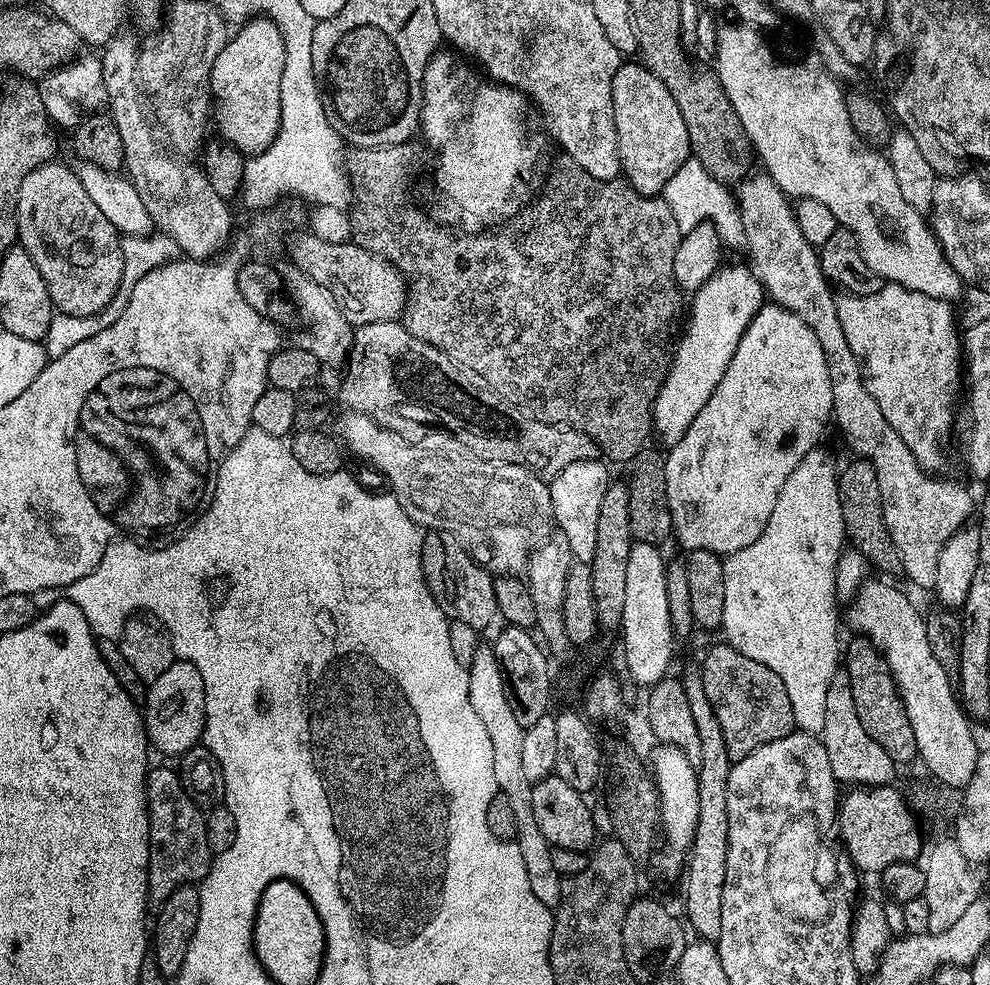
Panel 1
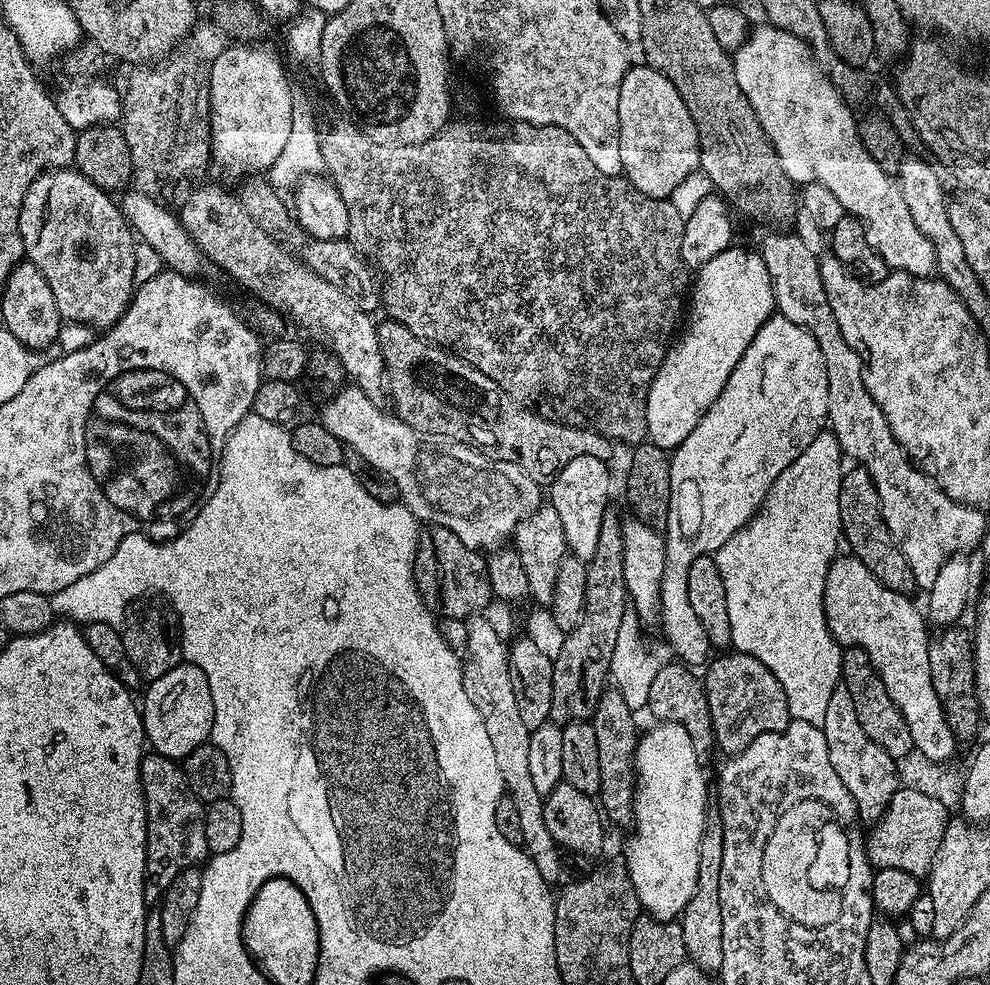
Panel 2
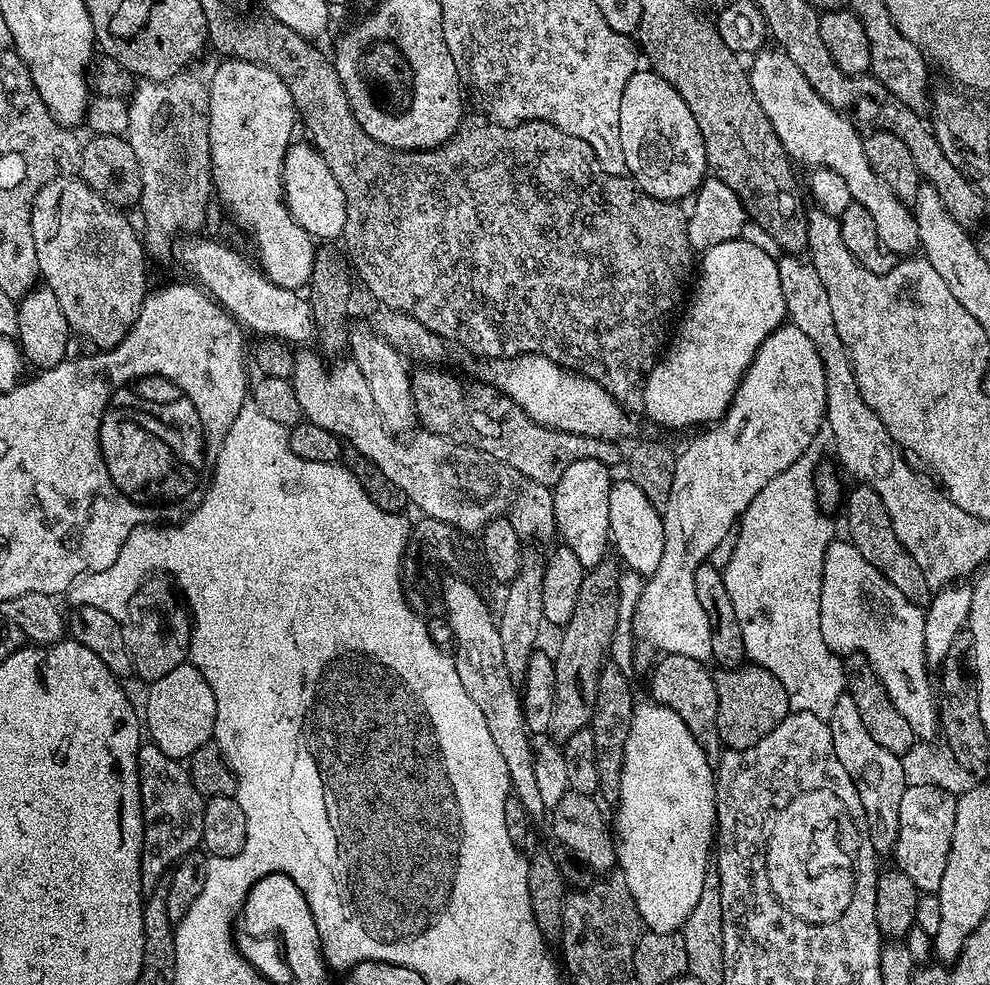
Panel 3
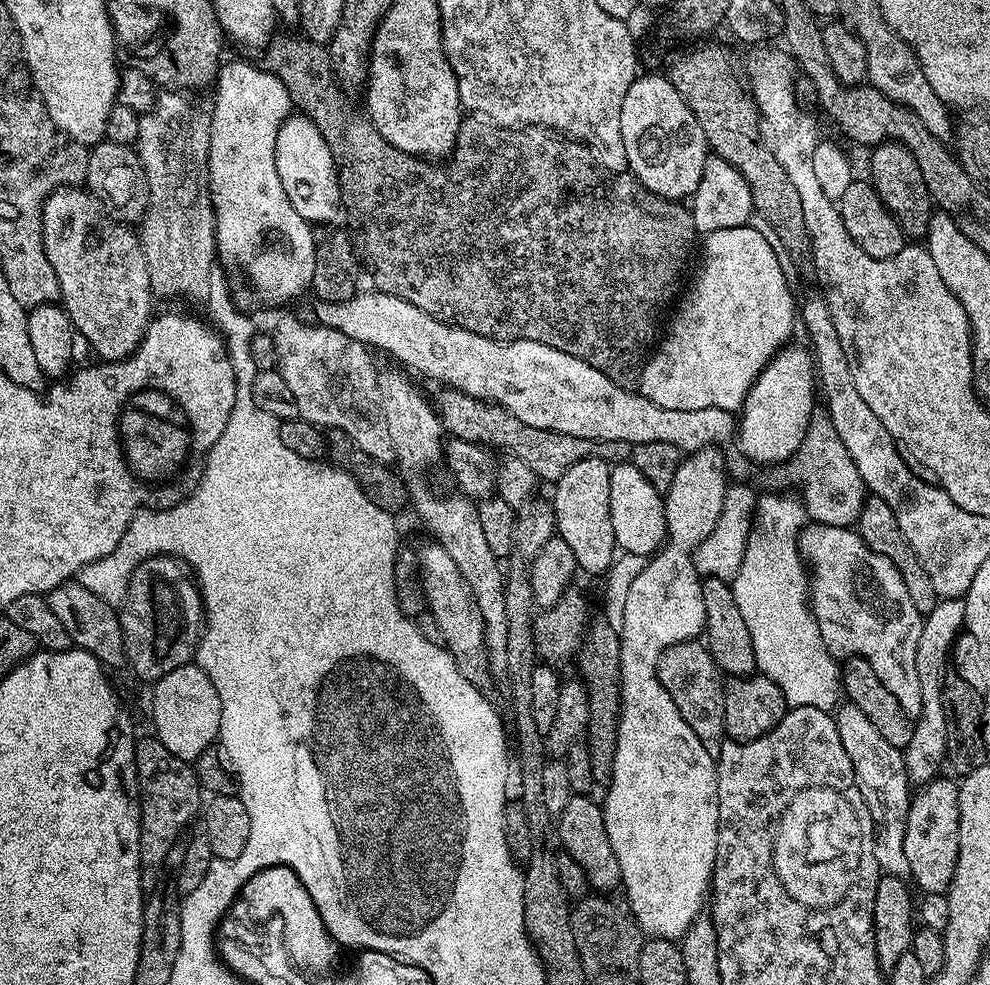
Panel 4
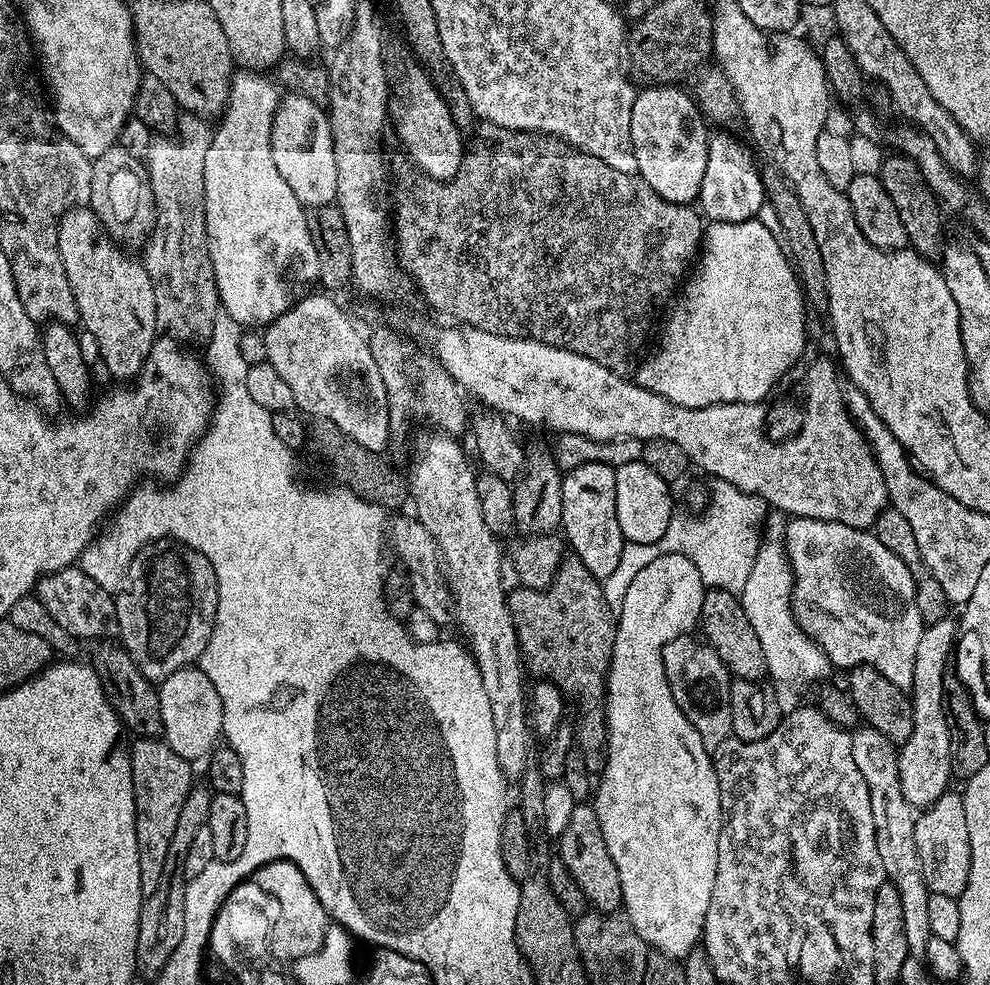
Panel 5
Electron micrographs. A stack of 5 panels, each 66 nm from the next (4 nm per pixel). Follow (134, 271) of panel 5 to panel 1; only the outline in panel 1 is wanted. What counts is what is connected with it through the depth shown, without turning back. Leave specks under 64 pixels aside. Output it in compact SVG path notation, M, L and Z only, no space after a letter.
M49 162L30 170L16 195L16 235L46 282L53 309L66 315L94 315L114 298L123 278L122 236L94 206L75 171Z

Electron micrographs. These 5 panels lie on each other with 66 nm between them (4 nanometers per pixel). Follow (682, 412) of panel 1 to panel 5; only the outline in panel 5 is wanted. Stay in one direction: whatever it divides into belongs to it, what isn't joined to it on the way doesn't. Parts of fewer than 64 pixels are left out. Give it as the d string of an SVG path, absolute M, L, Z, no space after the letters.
M759 218L737 224L711 222L705 227L698 263L683 281L671 308L672 317L664 324L664 337L656 353L637 367L634 380L646 390L678 402L678 406L705 408L711 404L767 401L772 387L795 366L808 340L808 328L804 325L806 301L800 279L783 243L762 226Z

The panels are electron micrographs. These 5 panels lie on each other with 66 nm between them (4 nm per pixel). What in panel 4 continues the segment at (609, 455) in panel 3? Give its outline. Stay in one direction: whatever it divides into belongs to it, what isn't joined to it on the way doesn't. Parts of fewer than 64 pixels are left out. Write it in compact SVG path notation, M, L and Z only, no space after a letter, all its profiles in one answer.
M445 387L444 393L434 400L436 415L444 425L445 433L468 444L479 444L492 448L505 448L508 456L517 456L534 470L541 481L555 482L566 474L574 462L582 462L586 458L602 458L608 465L615 466L632 459L633 445L613 440L587 440L574 438L570 434L558 434L550 430L538 430L534 426L526 426L526 422L518 422L501 404L493 404L479 400L470 394L460 392L457 388Z

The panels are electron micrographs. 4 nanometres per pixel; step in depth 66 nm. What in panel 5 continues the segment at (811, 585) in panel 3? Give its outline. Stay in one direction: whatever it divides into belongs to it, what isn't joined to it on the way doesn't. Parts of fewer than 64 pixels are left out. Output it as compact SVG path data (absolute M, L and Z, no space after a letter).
M769 513L765 521L765 540L760 545L758 557L739 598L746 618L762 645L769 675L782 682L810 684L832 674L832 667L825 652L797 626L793 616L792 590L795 580L783 544L786 524L783 513Z

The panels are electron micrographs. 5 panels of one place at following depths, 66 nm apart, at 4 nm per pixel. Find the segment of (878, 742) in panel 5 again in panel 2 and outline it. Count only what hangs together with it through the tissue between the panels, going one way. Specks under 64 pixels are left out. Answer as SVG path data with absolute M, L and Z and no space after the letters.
M839 686L830 697L827 704L826 720L823 726L826 746L830 750L830 766L842 778L846 790L856 803L856 811L868 822L875 822L884 817L884 811L894 798L894 794L901 788L897 761L893 760L882 746L878 746L862 730L862 722L858 722L858 710L854 710L854 698L850 698L850 690Z

